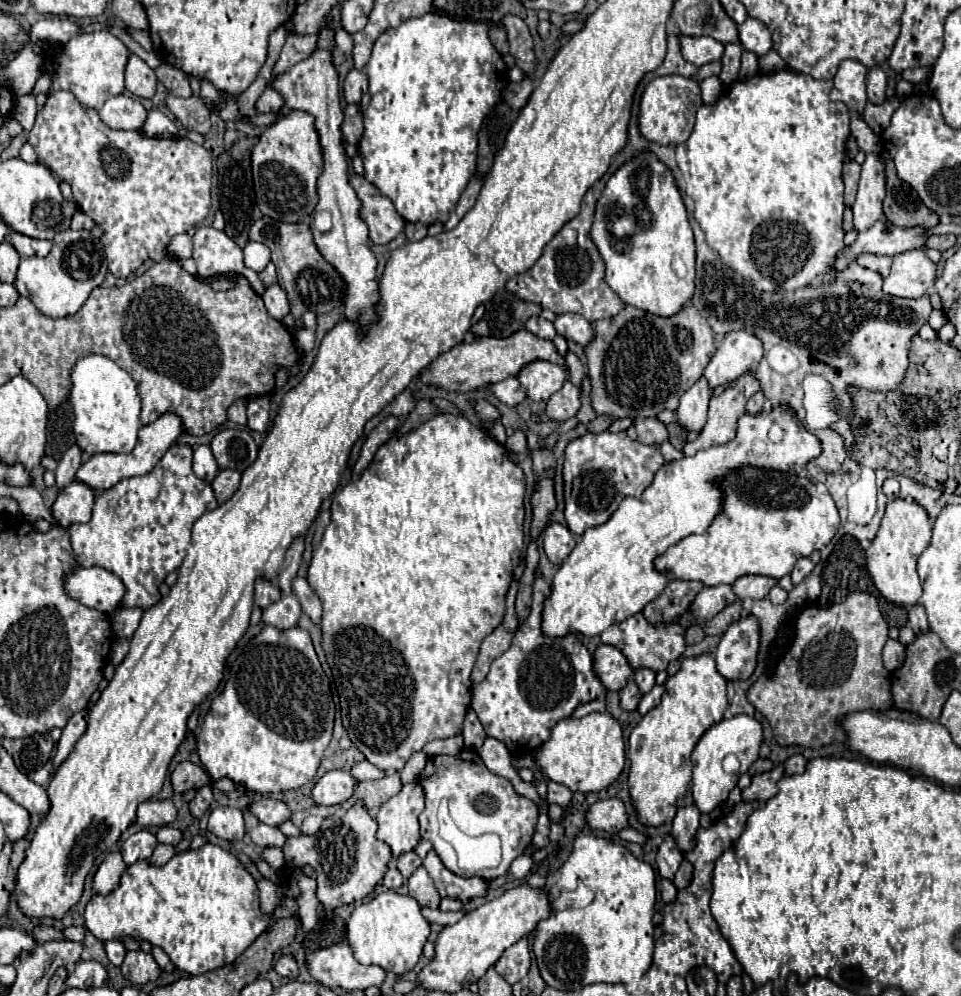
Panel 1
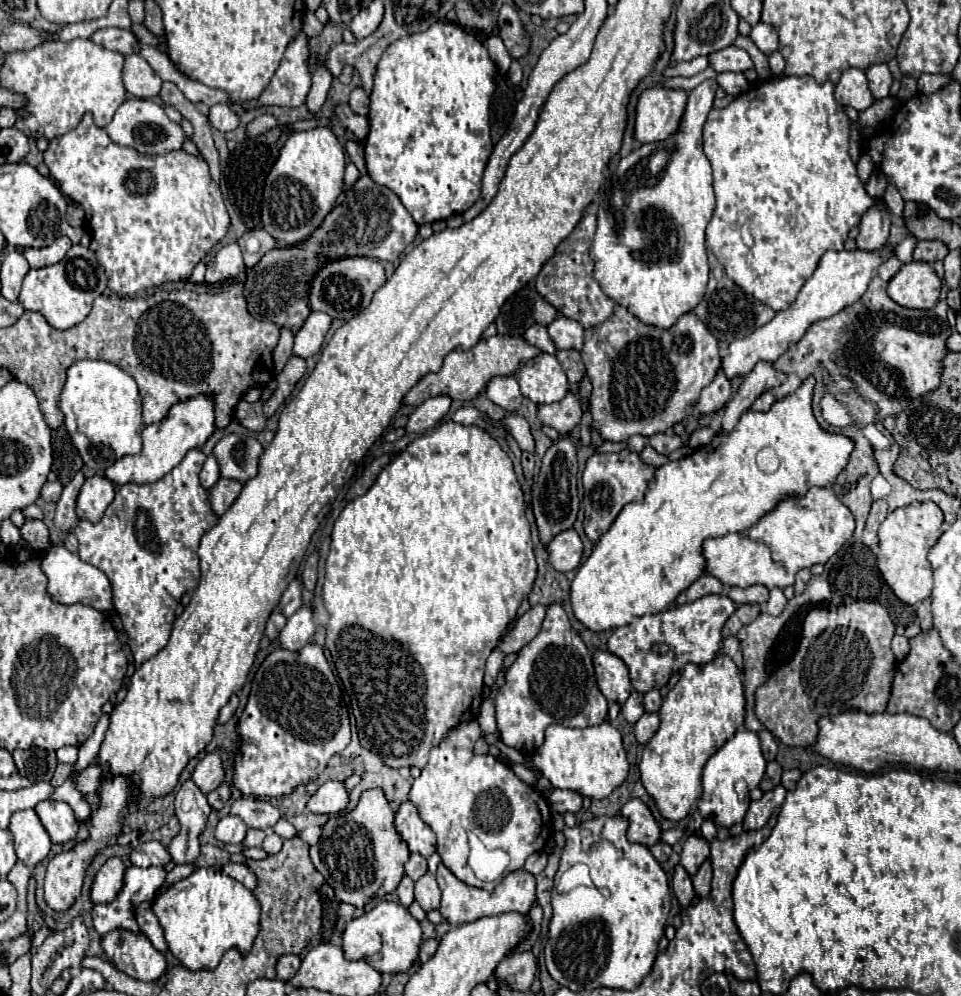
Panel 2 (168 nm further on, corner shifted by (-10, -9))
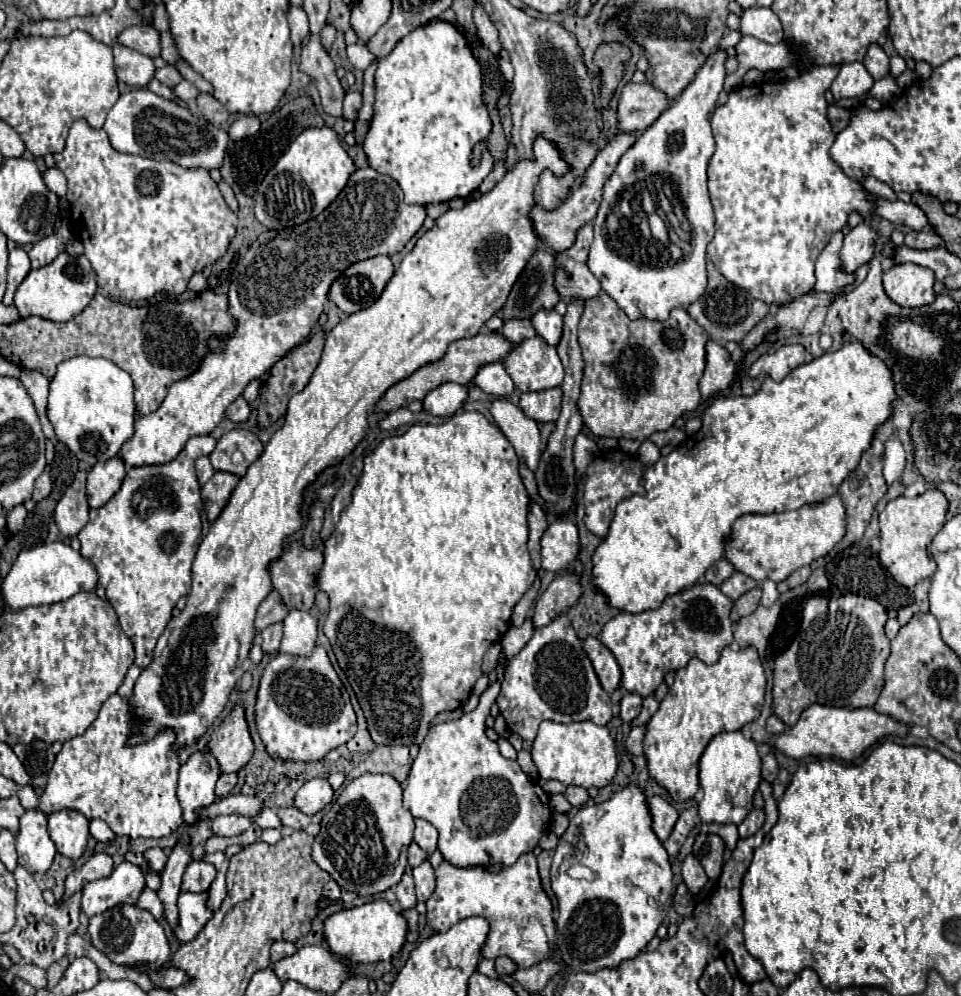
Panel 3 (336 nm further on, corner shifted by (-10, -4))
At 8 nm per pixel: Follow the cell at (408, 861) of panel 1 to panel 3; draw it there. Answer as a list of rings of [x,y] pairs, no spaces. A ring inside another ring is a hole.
[[[412,841],[412,843],[410,843],[410,849],[408,849],[408,865],[410,865],[410,867],[418,867],[426,857],[428,857],[428,855]]]

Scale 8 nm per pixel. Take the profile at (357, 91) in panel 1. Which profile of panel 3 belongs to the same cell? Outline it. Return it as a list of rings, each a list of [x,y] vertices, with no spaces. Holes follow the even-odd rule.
[[[348,91],[344,97],[344,119],[354,121],[362,107],[362,95],[358,91]]]

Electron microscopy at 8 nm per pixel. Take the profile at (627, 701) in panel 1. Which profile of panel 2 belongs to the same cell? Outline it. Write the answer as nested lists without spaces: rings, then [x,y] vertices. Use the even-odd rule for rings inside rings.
[[[632,692],[628,696],[628,700],[622,704],[622,716],[634,724],[640,716],[644,714],[644,706],[642,706],[642,694],[640,692]]]

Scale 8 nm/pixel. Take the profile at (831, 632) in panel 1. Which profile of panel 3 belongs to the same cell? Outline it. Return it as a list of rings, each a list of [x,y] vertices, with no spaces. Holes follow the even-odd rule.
[[[846,593],[846,595],[840,595],[836,599],[826,599],[826,597],[810,597],[804,605],[804,611],[802,611],[802,625],[800,625],[800,633],[796,635],[796,639],[792,641],[792,645],[788,647],[788,653],[782,653],[776,663],[774,663],[774,685],[772,685],[772,707],[774,707],[774,715],[786,725],[786,727],[792,727],[796,725],[800,713],[804,709],[808,709],[810,705],[814,703],[820,703],[820,705],[832,705],[832,707],[872,707],[884,687],[884,663],[886,659],[890,657],[890,641],[884,633],[884,625],[888,621],[888,613],[886,609],[872,597],[862,597],[862,595],[852,595],[852,593]]]

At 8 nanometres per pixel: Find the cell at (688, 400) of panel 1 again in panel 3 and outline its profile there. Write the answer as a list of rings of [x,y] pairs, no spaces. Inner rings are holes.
[[[708,341],[708,345],[706,345],[706,371],[700,381],[702,399],[710,399],[712,395],[728,389],[728,385],[734,379],[734,371],[736,371],[736,365],[732,363],[728,351],[722,345]]]

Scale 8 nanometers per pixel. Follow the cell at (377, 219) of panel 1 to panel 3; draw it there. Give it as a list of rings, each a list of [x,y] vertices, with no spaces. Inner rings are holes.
[[[372,167],[356,169],[342,193],[314,219],[282,229],[282,231],[266,231],[262,233],[244,255],[242,269],[232,281],[228,299],[230,299],[230,313],[238,319],[236,333],[226,339],[210,339],[210,353],[204,357],[200,369],[178,383],[174,383],[168,389],[166,399],[158,407],[156,413],[142,415],[136,419],[136,433],[132,439],[128,439],[120,449],[120,459],[126,463],[126,467],[144,467],[144,465],[164,465],[178,457],[178,453],[184,449],[186,441],[196,435],[210,435],[212,429],[224,419],[226,407],[242,395],[244,387],[252,379],[260,379],[270,371],[270,367],[280,361],[286,351],[302,343],[312,327],[318,323],[318,317],[324,309],[326,295],[330,289],[330,283],[352,263],[376,257],[376,255],[394,255],[404,249],[404,245],[414,237],[414,233],[422,227],[426,219],[426,211],[420,205],[406,205],[402,197],[400,185],[388,177],[376,173]]]

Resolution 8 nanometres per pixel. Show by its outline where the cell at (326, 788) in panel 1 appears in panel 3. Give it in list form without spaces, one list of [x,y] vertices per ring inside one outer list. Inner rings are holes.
[[[310,779],[296,793],[294,805],[306,815],[314,815],[320,809],[324,809],[332,801],[332,797],[334,797],[334,789],[330,787],[328,779]]]

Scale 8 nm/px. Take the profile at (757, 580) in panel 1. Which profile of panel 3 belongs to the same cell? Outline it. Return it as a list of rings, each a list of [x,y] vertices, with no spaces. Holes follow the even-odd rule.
[[[734,573],[728,581],[724,581],[724,583],[720,585],[722,593],[724,593],[726,597],[730,597],[732,601],[738,599],[740,595],[744,595],[744,593],[750,591],[750,589],[756,589],[756,587],[758,587],[758,583],[756,583],[754,579],[750,579],[750,577],[746,577],[746,575],[742,575],[742,573]]]

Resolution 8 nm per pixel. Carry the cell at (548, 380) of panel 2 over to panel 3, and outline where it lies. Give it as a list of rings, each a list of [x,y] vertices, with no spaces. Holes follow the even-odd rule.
[[[542,337],[516,345],[504,361],[504,367],[522,393],[554,389],[564,381],[564,367],[558,353]]]

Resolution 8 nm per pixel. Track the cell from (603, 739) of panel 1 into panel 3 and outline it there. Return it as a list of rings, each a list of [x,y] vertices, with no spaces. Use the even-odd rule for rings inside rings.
[[[544,721],[532,745],[532,759],[542,779],[556,779],[564,785],[580,785],[584,789],[606,787],[618,769],[614,737],[610,735],[608,727],[596,725],[592,721],[578,721],[568,725]]]

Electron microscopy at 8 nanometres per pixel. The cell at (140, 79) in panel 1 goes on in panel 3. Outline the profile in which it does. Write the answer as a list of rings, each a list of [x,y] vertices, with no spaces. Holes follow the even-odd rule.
[[[120,43],[114,45],[114,65],[118,79],[130,87],[146,87],[156,75],[152,57],[128,49]]]

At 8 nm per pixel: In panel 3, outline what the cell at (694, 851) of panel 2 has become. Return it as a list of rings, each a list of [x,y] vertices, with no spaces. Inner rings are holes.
[[[692,853],[682,861],[682,877],[694,895],[708,883],[708,877],[706,877],[700,861]]]

